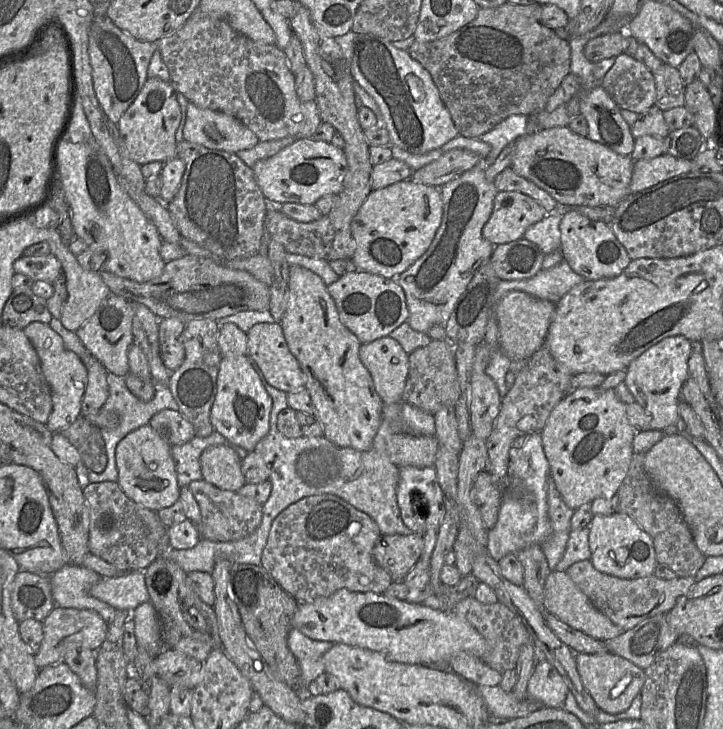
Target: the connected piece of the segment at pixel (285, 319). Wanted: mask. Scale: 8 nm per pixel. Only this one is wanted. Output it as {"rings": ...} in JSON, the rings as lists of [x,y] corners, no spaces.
{"rings":[[[301,266],[289,268],[289,297],[280,324],[290,352],[305,374],[305,388],[314,405],[314,418],[321,424],[324,437],[339,447],[369,450],[382,423],[384,403],[375,390],[369,371],[360,360],[362,343],[340,321],[335,302],[321,277]]]}

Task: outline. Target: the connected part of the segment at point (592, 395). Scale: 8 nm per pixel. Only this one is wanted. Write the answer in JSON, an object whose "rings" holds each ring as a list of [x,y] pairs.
{"rings":[[[584,387],[565,395],[552,410],[541,431],[544,452],[550,474],[565,504],[573,510],[598,497],[612,498],[625,479],[634,455],[633,440],[637,431],[626,414],[626,405],[617,397],[615,389]]]}

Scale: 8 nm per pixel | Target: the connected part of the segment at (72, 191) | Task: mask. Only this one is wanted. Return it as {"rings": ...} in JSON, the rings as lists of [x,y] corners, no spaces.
{"rings":[[[65,134],[58,151],[60,183],[71,208],[71,220],[75,237],[86,242],[88,249],[106,255],[103,269],[136,282],[149,282],[159,277],[166,263],[161,257],[163,240],[154,224],[145,216],[139,206],[129,197],[118,183],[112,163],[95,142],[73,143]]]}

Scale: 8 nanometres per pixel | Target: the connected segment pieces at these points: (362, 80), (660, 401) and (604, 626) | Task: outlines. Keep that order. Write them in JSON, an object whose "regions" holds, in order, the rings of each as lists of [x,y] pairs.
{"regions":[[[[357,34],[351,60],[354,80],[375,100],[381,113],[381,123],[390,136],[390,145],[409,153],[422,155],[440,149],[459,135],[451,115],[443,104],[437,87],[429,72],[408,51],[394,47],[392,42],[373,34]]],[[[677,335],[664,338],[634,359],[626,369],[625,383],[640,404],[652,417],[651,429],[663,431],[676,427],[680,417],[678,406],[681,389],[688,376],[688,363],[692,353],[692,342]]],[[[552,571],[548,575],[544,585],[544,611],[555,615],[573,629],[601,641],[615,638],[625,632],[592,604],[566,572]]]]}

